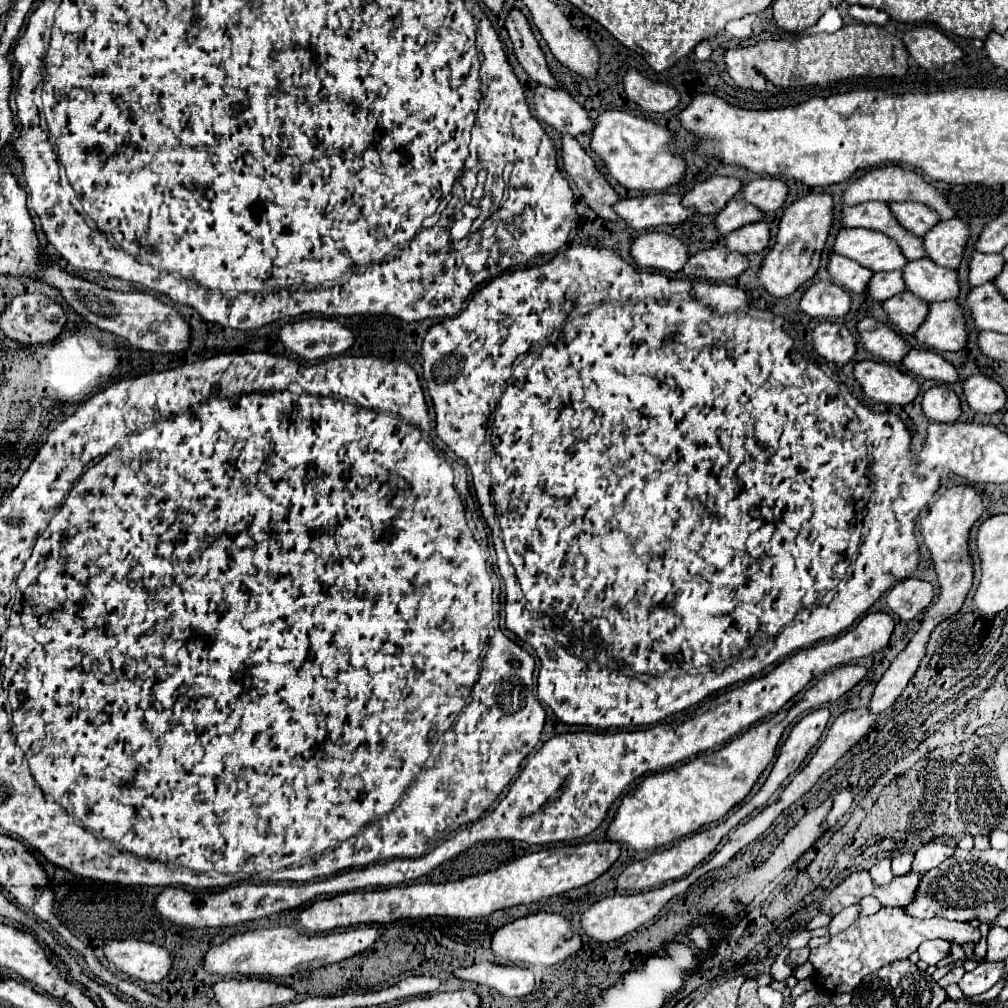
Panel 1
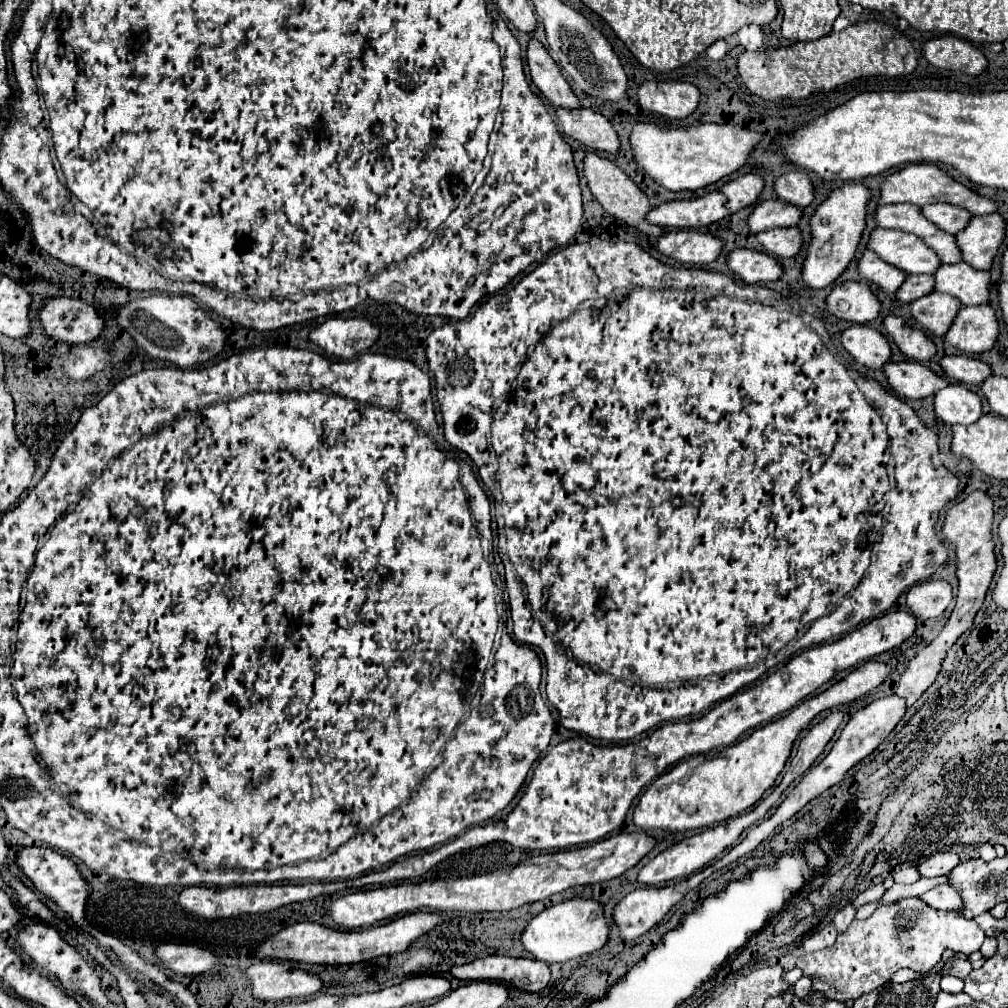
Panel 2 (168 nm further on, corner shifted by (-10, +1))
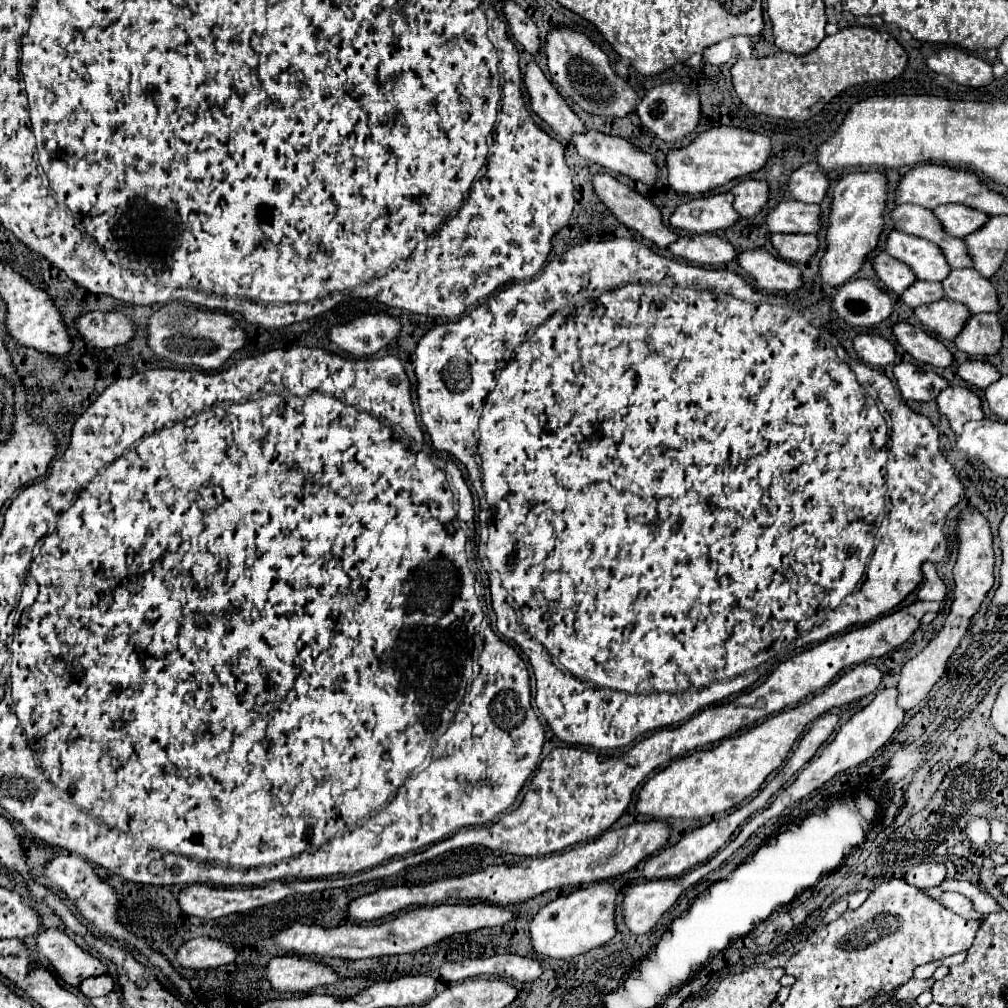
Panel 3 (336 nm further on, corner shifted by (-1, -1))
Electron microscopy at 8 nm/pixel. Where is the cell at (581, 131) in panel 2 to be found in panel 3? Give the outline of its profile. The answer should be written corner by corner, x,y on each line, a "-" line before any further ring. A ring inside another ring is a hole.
599,131
575,133
571,139
577,153
605,169
629,175
645,185
655,185
657,165
651,153
643,153
623,137
605,135

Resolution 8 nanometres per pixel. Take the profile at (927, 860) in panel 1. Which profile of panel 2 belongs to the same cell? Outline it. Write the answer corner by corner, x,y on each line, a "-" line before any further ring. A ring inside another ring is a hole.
954,851
936,853
930,859
926,859
922,865
918,865
918,873
920,877
940,877
940,875
948,875
958,863
960,859

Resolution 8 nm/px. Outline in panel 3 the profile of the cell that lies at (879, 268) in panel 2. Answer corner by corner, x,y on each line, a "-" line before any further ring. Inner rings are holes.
879,253
875,257
873,271
875,271
877,279
883,281
883,285
889,291
893,291
895,295
901,295
901,291
905,291
915,281
913,271
905,263
897,261
897,259
893,259
893,257
885,255
885,253

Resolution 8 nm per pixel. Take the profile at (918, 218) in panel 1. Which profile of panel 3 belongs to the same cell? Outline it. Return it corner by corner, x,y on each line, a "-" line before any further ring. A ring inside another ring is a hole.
939,205
933,209
933,215
939,219
943,229
953,237
965,237
977,231
987,221
985,213
973,211
971,207
963,205

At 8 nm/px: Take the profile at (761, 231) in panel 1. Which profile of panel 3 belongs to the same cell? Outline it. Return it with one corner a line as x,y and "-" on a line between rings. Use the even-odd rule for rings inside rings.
773,233
771,235
773,249
777,255
791,263
805,263
817,251
817,237
815,235
785,235

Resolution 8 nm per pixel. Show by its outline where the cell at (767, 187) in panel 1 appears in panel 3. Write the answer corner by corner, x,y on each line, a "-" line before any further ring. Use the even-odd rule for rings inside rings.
807,163
789,175
787,187
791,197
797,201
821,203
829,187
829,181
823,171
817,171
817,163

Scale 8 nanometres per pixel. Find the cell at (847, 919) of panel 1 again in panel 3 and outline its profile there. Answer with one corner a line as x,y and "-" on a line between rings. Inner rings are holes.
945,879
941,885
939,885
941,891
955,891
955,893
961,893
965,895
971,903
973,903
973,909
977,913
981,913
983,917
987,917
989,913
999,913
1003,911
1003,907
983,889
979,889
977,885
969,883
969,881
959,881
959,879

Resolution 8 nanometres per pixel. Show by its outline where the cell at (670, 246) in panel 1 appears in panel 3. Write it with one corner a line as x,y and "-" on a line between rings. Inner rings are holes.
681,235
667,247
675,257
697,265
721,265
737,259
733,245
717,235

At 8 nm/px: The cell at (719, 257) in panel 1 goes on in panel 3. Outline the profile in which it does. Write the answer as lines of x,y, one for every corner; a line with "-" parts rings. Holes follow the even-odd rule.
743,251
739,253
737,263
755,279
761,291
793,291
801,287
801,271
767,251

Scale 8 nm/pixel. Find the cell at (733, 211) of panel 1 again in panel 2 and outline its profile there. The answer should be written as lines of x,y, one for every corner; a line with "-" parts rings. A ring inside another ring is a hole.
772,199
772,201
762,201
754,207
748,225
754,233
760,233
774,227
796,227
800,217
802,217
802,209
798,209
796,205
784,203
780,199

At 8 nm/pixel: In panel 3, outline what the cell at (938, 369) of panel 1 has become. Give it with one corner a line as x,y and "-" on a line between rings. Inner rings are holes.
973,359
973,361
965,361
957,367
957,375
971,387
977,387
977,389
985,389
989,387
989,383
995,383
1001,375
995,371
993,365
985,363
985,361
979,361
979,359

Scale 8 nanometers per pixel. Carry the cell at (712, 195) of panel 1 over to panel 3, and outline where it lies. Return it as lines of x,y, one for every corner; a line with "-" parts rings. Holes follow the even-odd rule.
745,179
739,181
733,189
731,189
735,201
733,207
741,217
751,217
755,213
759,213
767,199
769,199
769,187
765,181
757,181
757,179

